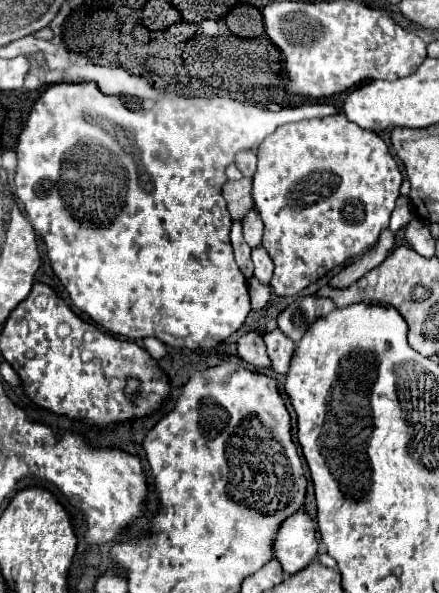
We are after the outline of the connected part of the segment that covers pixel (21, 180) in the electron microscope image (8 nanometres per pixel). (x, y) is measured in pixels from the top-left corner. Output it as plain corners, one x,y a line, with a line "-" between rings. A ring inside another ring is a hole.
54,83
50,85
40,99
34,103
24,129
18,135
18,169
16,169
16,195
26,207
26,213
34,225
34,229
40,233
40,237
46,243
48,259
52,263
52,269
56,277
64,283
66,291
70,293
72,303
88,313
98,325
102,325
106,331
114,335
124,335
130,339
142,339
142,337
156,337
172,347
214,347
216,343
230,337
234,331
240,329
246,315
250,313
250,295
246,277
238,269
232,253
230,243
230,229
232,219
226,209
226,199
222,197
222,185
228,179
226,167
234,163
234,157
238,151
254,149
266,139
270,133
276,131
276,127
292,121
312,119
312,117
326,117
334,115
336,109
332,105
302,105
302,107
288,107
280,109
276,113
246,105
240,101
234,101
229,97
176,97
176,99
160,99
152,109
138,109
130,111
120,97
108,97
104,95
96,83

